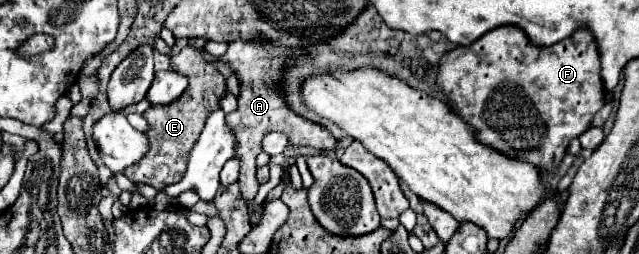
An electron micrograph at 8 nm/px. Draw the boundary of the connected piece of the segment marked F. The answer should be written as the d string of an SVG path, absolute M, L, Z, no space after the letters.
M512 24L498 26L470 46L456 46L446 52L438 66L436 84L446 96L450 110L474 128L480 144L498 150L506 158L516 158L548 172L560 168L568 144L592 126L592 118L604 106L606 94L600 78L596 38L588 28L578 28L572 36L552 46L536 46L522 28Z

